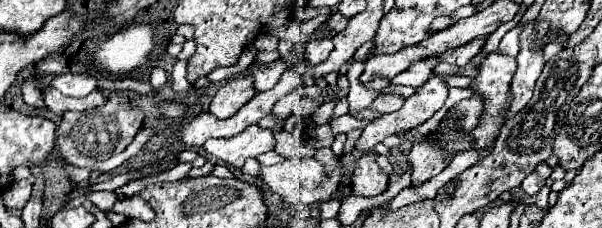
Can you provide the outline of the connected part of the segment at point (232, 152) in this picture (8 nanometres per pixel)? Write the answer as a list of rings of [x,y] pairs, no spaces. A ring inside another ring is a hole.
[[[251,124],[237,136],[209,138],[209,142],[205,142],[203,148],[209,156],[217,158],[219,162],[233,168],[243,168],[247,158],[257,158],[259,154],[275,148],[275,132]]]

